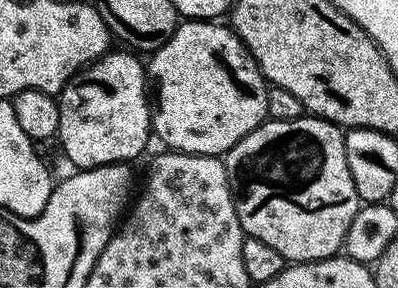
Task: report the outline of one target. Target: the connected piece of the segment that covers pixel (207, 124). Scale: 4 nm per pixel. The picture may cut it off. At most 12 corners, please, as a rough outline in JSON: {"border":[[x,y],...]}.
{"border":[[224,22],[147,57],[155,139],[223,157],[270,84]]}

